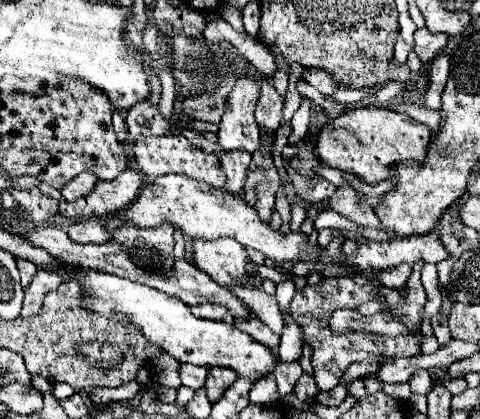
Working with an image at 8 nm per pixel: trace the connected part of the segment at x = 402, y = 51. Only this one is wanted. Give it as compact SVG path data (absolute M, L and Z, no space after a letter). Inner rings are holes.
M399 35L397 38L397 42L394 46L394 56L393 60L397 65L403 65L406 63L407 56L409 52L411 52L412 47L409 46L403 38Z

